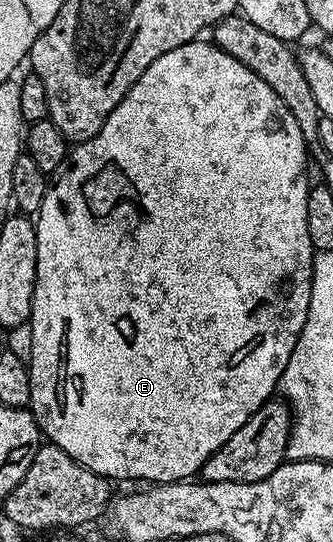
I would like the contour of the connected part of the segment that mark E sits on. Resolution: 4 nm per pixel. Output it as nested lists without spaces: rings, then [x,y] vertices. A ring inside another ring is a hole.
[[[203,38],[193,40],[185,46],[177,46],[177,50],[169,50],[169,54],[161,54],[161,58],[157,58],[153,62],[153,66],[149,66],[149,70],[145,70],[145,74],[141,74],[141,78],[137,78],[137,82],[131,87],[129,94],[125,94],[125,98],[121,98],[121,102],[113,110],[113,114],[109,114],[109,118],[105,118],[105,126],[101,126],[99,133],[93,138],[89,138],[84,144],[74,145],[70,149],[69,159],[65,165],[66,171],[58,177],[60,180],[56,184],[54,181],[50,185],[33,220],[37,234],[37,278],[33,290],[33,310],[29,321],[33,334],[29,361],[31,370],[29,407],[31,413],[35,415],[35,421],[39,423],[40,433],[50,443],[65,450],[65,454],[69,454],[69,458],[73,458],[81,466],[93,470],[99,476],[106,476],[112,482],[147,480],[143,482],[153,485],[190,481],[194,477],[191,475],[194,472],[196,475],[207,459],[217,450],[221,450],[221,446],[225,446],[225,442],[229,442],[229,438],[233,438],[233,434],[237,434],[237,430],[241,430],[241,426],[245,426],[245,422],[249,422],[251,415],[276,395],[281,374],[285,374],[285,366],[289,366],[289,354],[293,354],[293,346],[297,346],[297,338],[307,321],[313,262],[316,254],[309,242],[309,221],[307,220],[309,146],[303,140],[301,126],[297,126],[293,114],[289,114],[289,106],[285,106],[285,102],[281,102],[281,98],[277,98],[277,94],[273,90],[269,90],[269,86],[265,86],[265,82],[261,82],[261,78],[257,78],[257,74],[253,74],[253,70],[249,70],[249,66],[237,62],[237,58],[225,54],[225,50],[221,50],[213,42],[207,41],[206,44],[205,41],[206,39]]]

